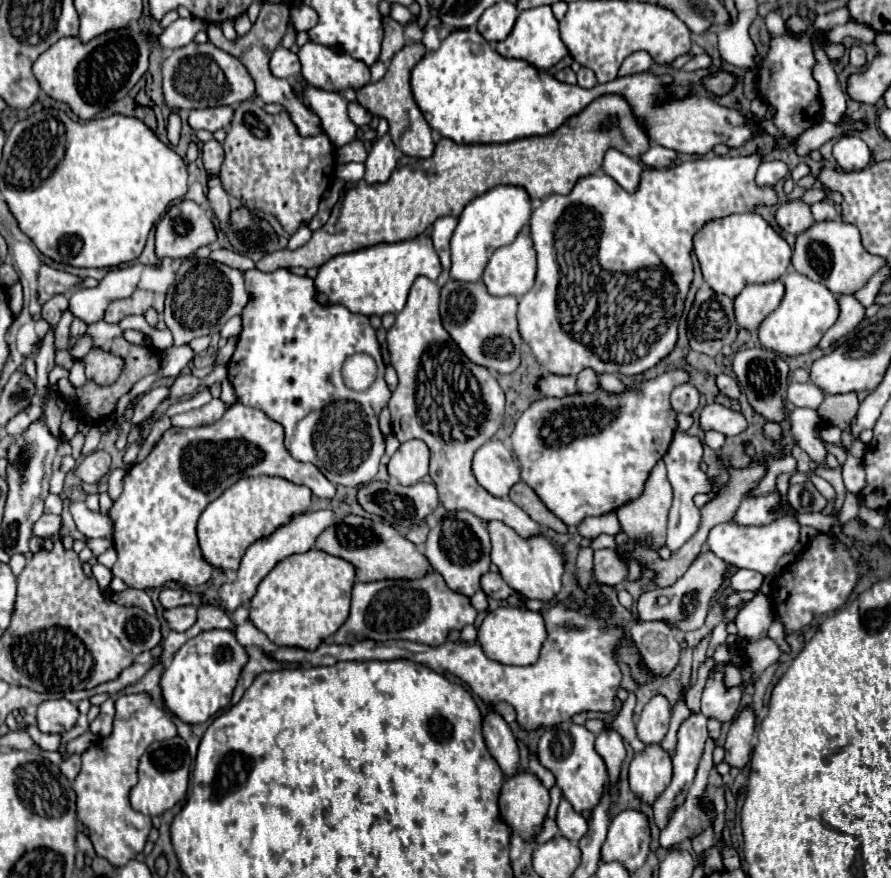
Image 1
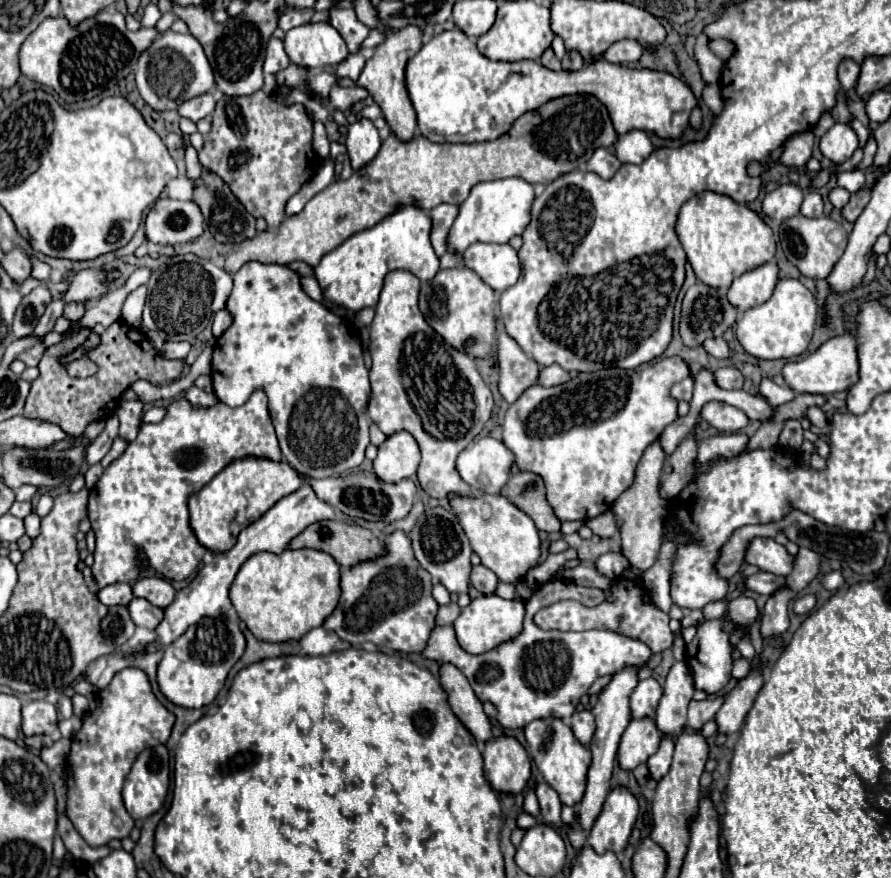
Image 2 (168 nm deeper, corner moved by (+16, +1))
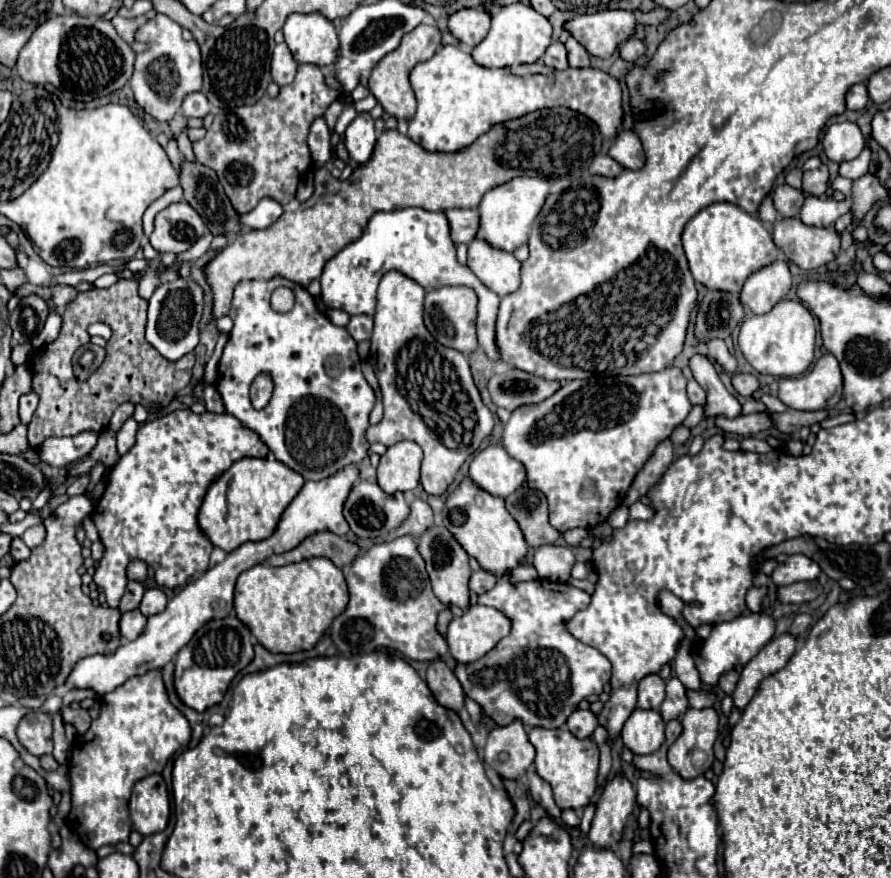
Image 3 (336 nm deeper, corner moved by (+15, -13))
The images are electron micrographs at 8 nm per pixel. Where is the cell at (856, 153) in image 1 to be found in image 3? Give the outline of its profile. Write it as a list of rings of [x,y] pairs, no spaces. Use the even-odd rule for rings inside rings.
[[[839,122],[831,124],[823,136],[823,150],[829,160],[841,164],[855,160],[865,148],[865,138],[857,124]]]

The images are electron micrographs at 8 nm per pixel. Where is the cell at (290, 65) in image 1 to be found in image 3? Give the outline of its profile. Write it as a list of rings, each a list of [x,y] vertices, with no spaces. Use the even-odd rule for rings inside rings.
[[[277,44],[275,46],[275,52],[273,52],[273,58],[271,58],[271,76],[273,76],[273,82],[279,84],[279,86],[285,86],[285,84],[291,84],[293,78],[297,74],[297,62],[293,60],[287,44]]]

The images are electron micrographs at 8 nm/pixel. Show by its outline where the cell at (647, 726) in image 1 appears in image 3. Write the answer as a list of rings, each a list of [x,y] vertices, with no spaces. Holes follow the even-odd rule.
[[[651,674],[649,678],[643,678],[639,682],[637,708],[641,708],[641,710],[659,710],[663,700],[665,700],[665,682],[657,674]]]

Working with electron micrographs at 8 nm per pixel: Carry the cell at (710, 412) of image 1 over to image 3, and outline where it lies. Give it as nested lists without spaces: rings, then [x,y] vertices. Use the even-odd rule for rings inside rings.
[[[749,414],[749,416],[737,416],[737,418],[725,418],[717,416],[715,420],[717,428],[725,434],[735,434],[735,436],[755,436],[761,430],[769,430],[773,424],[769,422],[767,414]]]

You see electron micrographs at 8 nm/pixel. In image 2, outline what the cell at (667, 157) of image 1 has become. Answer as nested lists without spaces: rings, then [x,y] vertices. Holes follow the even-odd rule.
[[[632,130],[632,132],[626,132],[624,136],[618,136],[614,148],[616,148],[618,160],[630,162],[630,164],[642,164],[654,150],[650,136],[644,130]]]

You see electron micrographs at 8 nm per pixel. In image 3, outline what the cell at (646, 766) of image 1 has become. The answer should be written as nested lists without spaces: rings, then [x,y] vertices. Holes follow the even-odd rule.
[[[635,710],[621,730],[621,740],[635,756],[655,754],[665,740],[665,722],[655,710]]]

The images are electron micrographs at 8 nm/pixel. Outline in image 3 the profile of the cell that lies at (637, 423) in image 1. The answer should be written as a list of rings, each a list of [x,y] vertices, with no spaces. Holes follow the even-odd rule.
[[[667,366],[665,370],[657,372],[657,374],[641,374],[641,376],[597,376],[597,378],[587,378],[587,380],[573,380],[573,382],[567,382],[561,390],[557,390],[557,394],[553,394],[551,398],[547,398],[545,402],[539,402],[539,404],[525,404],[525,406],[519,406],[517,410],[513,410],[511,414],[511,420],[505,424],[505,432],[503,432],[503,448],[507,450],[507,454],[515,460],[519,460],[525,470],[527,470],[527,484],[541,490],[545,496],[547,496],[547,502],[549,502],[549,522],[555,530],[559,530],[561,534],[571,530],[571,528],[595,528],[599,524],[603,524],[607,520],[607,516],[621,506],[635,474],[645,466],[645,462],[651,458],[651,454],[655,452],[655,448],[667,440],[671,436],[671,432],[687,418],[689,410],[691,410],[691,402],[687,400],[687,392],[685,392],[685,386],[687,386],[687,378],[683,376],[683,372],[675,366]]]

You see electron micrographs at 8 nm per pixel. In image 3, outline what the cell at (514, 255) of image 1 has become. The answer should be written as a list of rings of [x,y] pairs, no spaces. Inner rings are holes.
[[[473,238],[469,242],[467,266],[473,274],[497,296],[507,296],[519,290],[519,262],[513,254],[493,250],[489,244]]]

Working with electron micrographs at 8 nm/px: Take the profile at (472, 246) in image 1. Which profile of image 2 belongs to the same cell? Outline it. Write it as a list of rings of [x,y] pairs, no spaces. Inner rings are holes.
[[[518,176],[476,184],[470,196],[460,204],[460,214],[454,220],[448,236],[448,248],[464,252],[472,242],[506,244],[510,238],[520,236],[528,226],[532,202],[534,202],[534,186]]]

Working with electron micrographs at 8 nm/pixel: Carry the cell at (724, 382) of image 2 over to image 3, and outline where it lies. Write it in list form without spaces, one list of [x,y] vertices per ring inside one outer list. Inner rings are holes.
[[[735,374],[735,376],[731,378],[731,384],[733,384],[735,392],[741,394],[741,396],[745,396],[745,398],[751,398],[753,392],[759,388],[757,378],[751,376],[751,374]]]

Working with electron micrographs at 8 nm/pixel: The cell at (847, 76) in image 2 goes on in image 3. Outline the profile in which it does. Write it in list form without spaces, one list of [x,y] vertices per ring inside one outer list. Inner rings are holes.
[[[855,84],[847,92],[847,108],[849,110],[861,110],[865,108],[869,96],[867,96],[867,86],[865,84]]]

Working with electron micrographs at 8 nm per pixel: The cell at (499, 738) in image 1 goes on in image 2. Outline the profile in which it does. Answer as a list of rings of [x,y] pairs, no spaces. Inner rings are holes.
[[[440,664],[440,684],[448,696],[452,712],[460,718],[460,722],[472,732],[476,740],[488,742],[492,738],[490,722],[466,676],[454,664]]]

